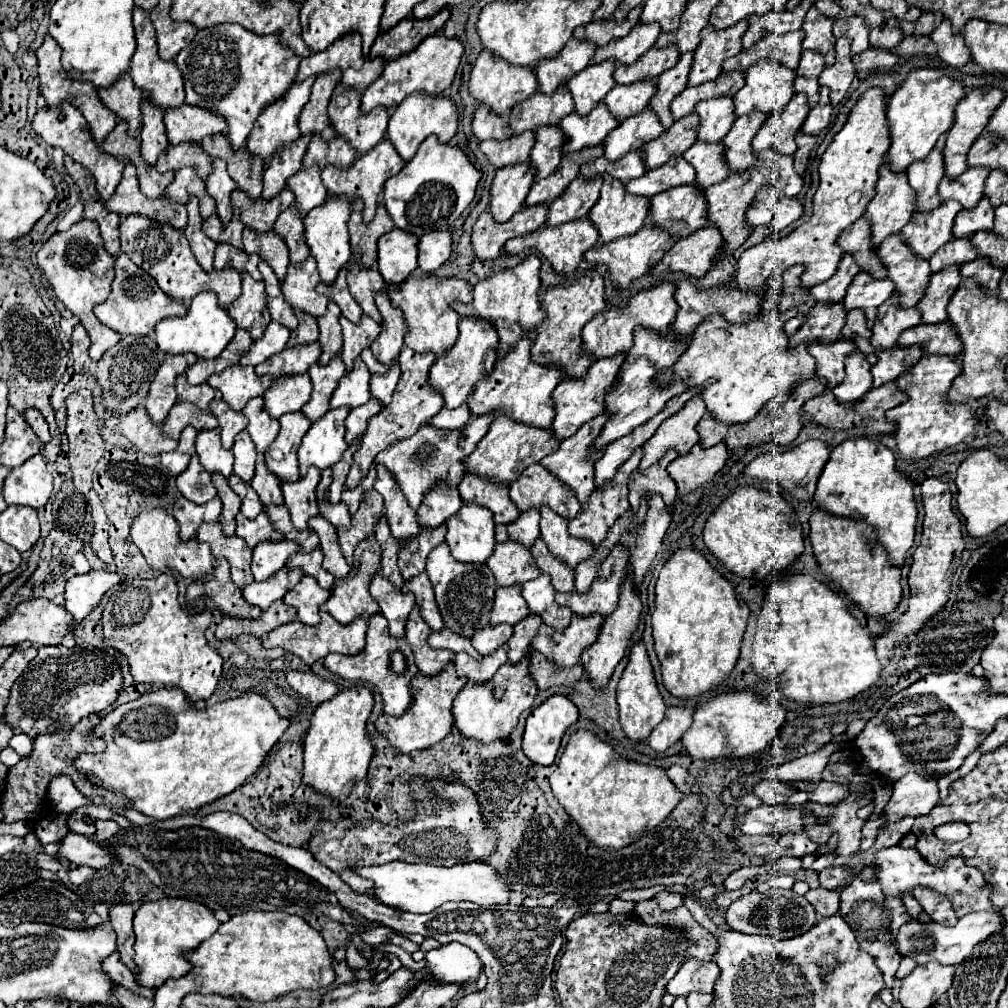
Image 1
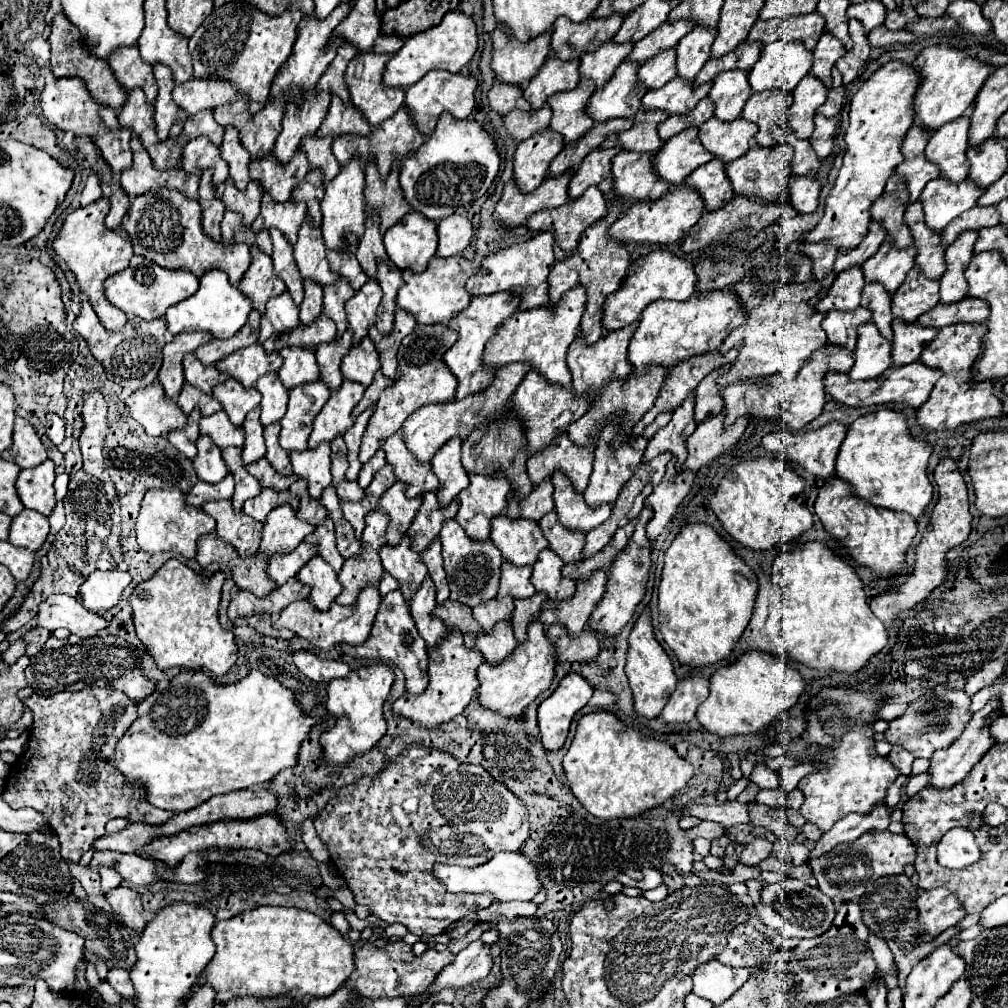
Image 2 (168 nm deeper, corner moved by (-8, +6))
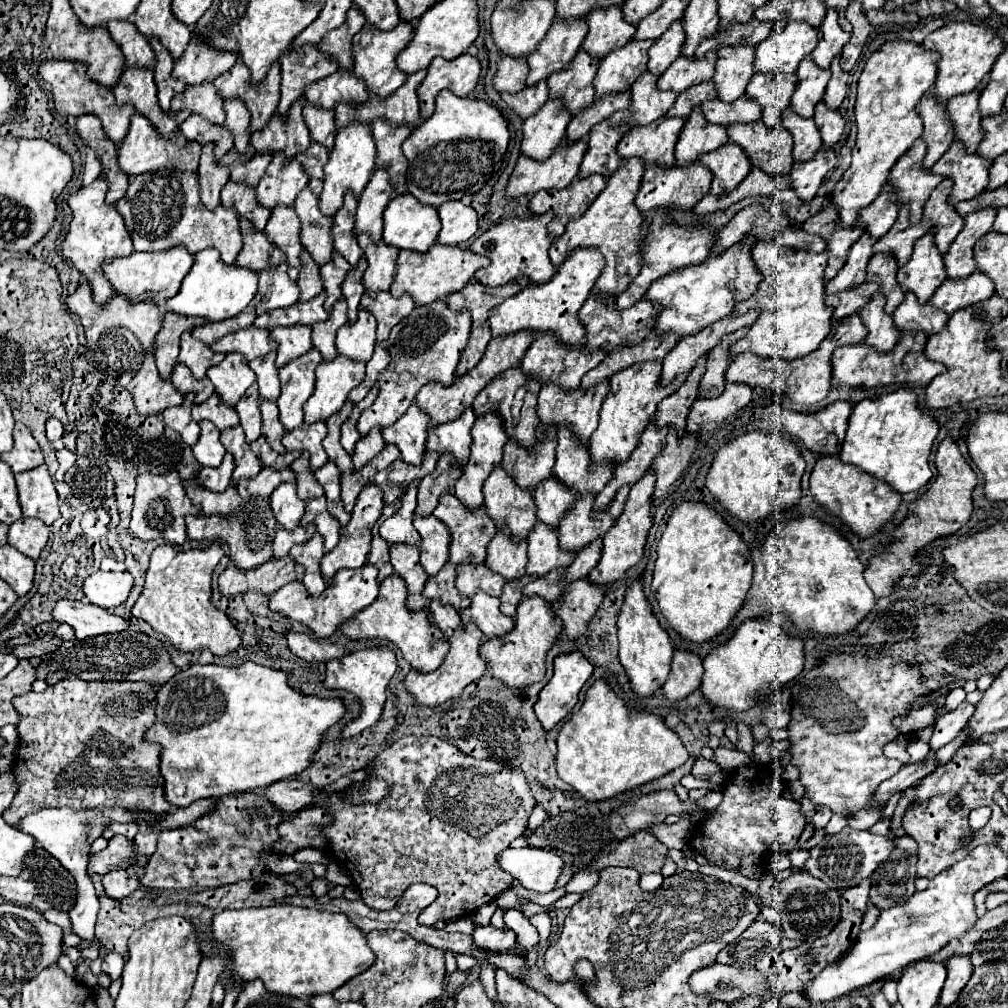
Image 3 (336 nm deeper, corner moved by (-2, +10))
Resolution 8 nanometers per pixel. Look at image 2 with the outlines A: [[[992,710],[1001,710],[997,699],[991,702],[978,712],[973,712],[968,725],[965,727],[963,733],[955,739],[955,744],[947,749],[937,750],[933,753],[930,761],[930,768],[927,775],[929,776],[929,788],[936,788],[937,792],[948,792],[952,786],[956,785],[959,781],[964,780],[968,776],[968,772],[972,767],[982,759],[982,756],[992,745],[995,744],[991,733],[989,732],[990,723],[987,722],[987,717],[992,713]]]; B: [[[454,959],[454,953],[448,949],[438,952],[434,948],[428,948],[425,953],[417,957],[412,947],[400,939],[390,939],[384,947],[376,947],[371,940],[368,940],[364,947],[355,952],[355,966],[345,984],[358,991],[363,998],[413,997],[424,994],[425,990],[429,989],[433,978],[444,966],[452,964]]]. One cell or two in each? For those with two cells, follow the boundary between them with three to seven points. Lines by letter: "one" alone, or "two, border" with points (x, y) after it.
A: one
B: one

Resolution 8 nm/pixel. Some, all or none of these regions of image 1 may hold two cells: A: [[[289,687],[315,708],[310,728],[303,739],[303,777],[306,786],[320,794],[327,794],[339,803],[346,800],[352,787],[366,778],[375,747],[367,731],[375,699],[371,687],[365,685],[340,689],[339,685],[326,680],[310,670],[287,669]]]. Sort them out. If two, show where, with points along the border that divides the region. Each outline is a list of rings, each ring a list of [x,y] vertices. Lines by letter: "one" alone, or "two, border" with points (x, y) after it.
A: two, border (341, 690), (338, 690), (326, 701), (322, 701), (314, 707)

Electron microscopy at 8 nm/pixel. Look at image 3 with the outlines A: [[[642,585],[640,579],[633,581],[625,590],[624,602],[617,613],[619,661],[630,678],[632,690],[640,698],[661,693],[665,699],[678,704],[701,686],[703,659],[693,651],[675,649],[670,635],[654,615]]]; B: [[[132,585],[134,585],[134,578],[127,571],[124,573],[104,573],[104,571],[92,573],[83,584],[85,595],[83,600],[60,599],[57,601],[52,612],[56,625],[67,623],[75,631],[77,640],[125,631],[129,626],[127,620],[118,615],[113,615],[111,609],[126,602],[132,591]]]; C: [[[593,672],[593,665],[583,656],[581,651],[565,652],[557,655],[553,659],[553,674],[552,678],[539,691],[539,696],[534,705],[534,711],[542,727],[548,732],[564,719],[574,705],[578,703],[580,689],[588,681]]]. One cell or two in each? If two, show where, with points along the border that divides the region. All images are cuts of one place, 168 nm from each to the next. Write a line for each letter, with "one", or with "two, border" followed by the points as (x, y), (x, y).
A: two, border (675, 649), (671, 656), (669, 672), (659, 690), (660, 692)
B: two, border (84, 599), (97, 604), (110, 610)
C: one

